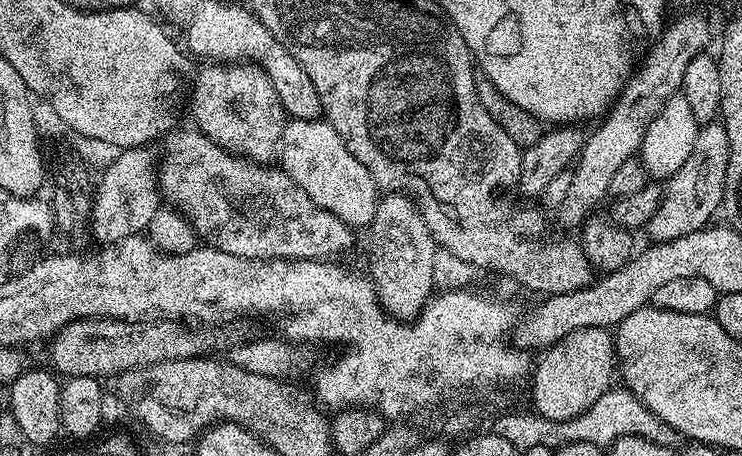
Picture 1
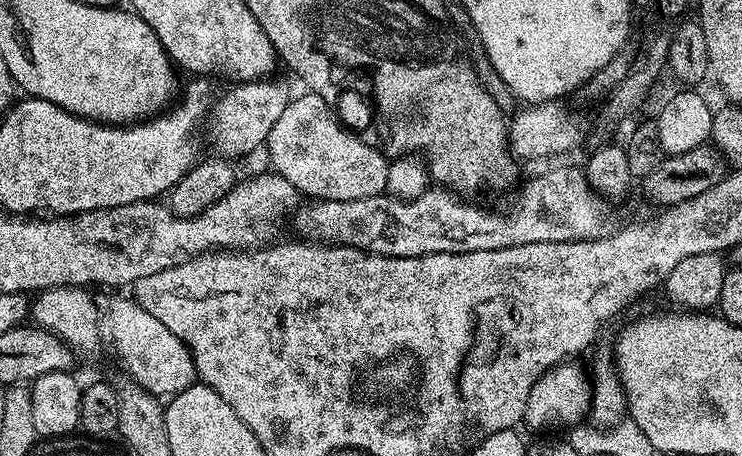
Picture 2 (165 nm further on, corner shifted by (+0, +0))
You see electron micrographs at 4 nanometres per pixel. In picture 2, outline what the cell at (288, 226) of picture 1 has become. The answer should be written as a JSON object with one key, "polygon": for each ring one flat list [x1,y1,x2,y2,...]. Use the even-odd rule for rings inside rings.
{"polygon":[[580,166,538,173,517,190,504,216,464,200,467,199,463,195,443,186,430,186,413,200,399,200,387,194,353,200,312,200,296,209,294,224,296,220,301,241,341,244,376,256,470,254,474,250,502,250,530,242,601,240,618,228,613,205,592,189]]}

